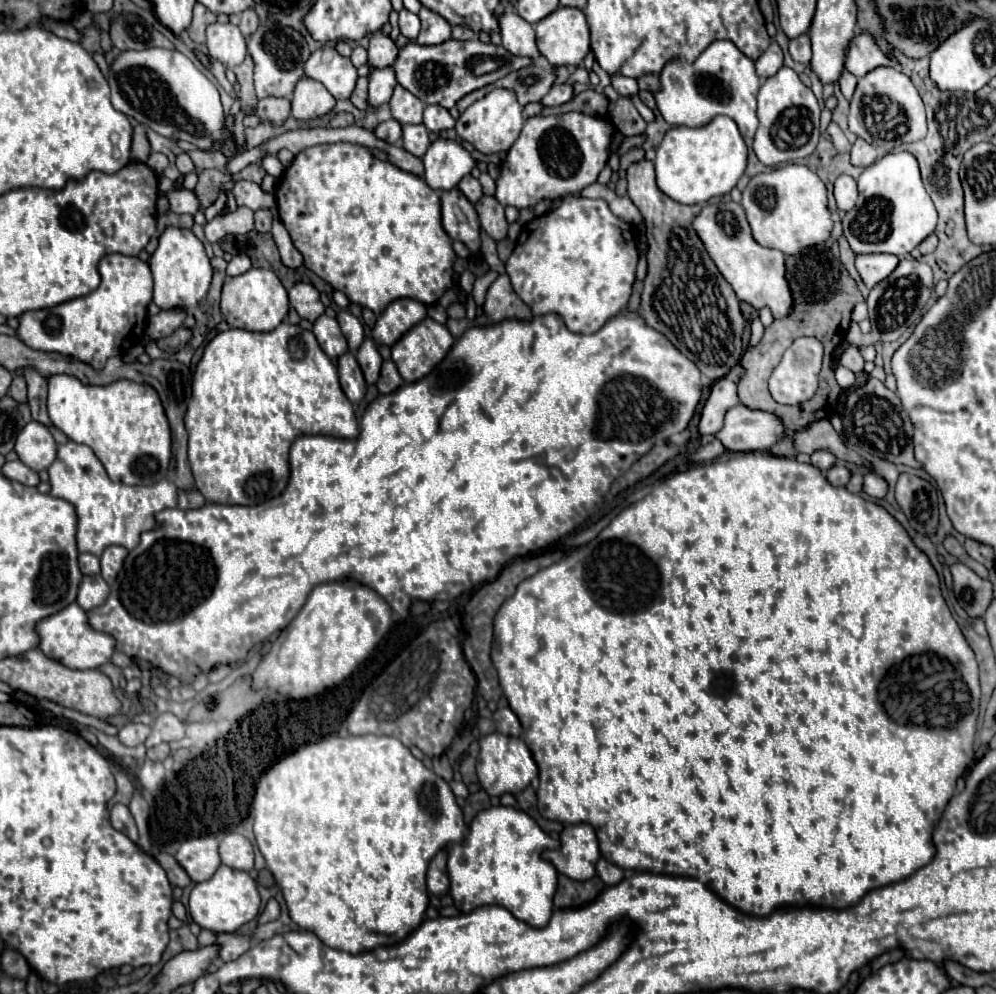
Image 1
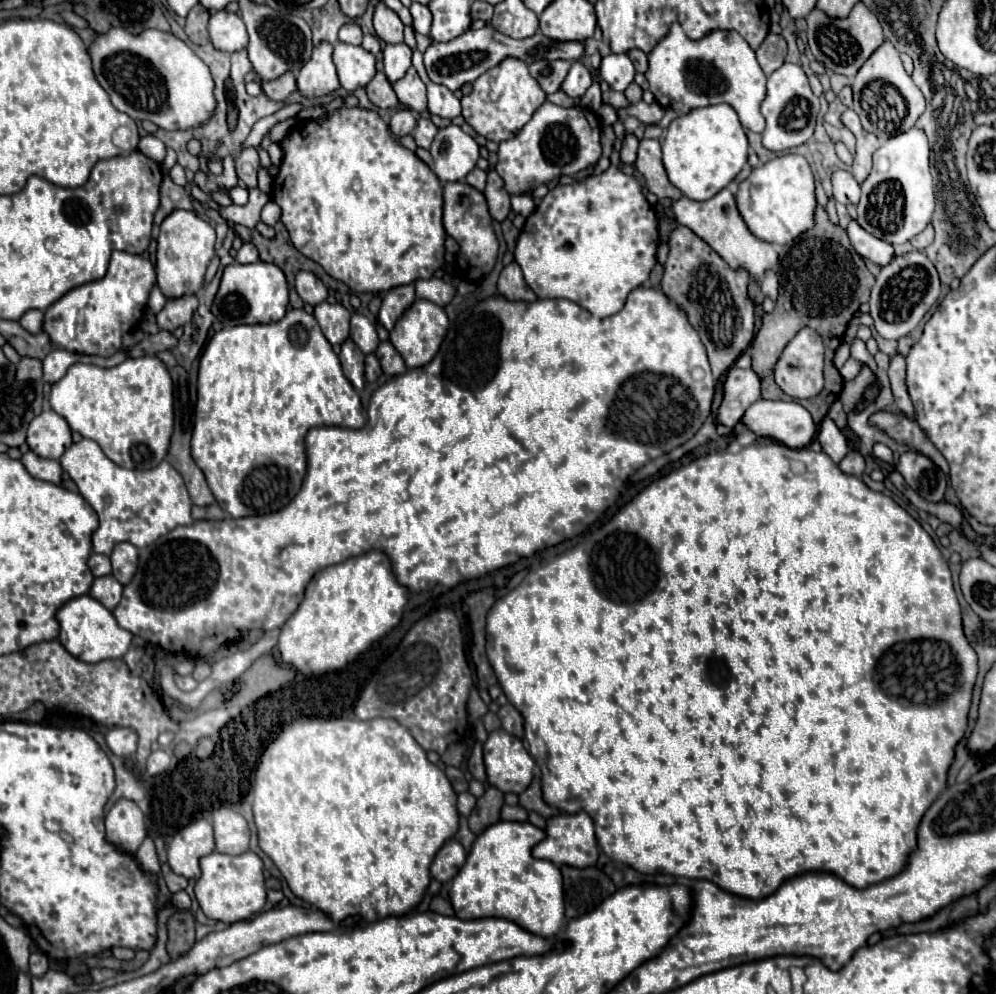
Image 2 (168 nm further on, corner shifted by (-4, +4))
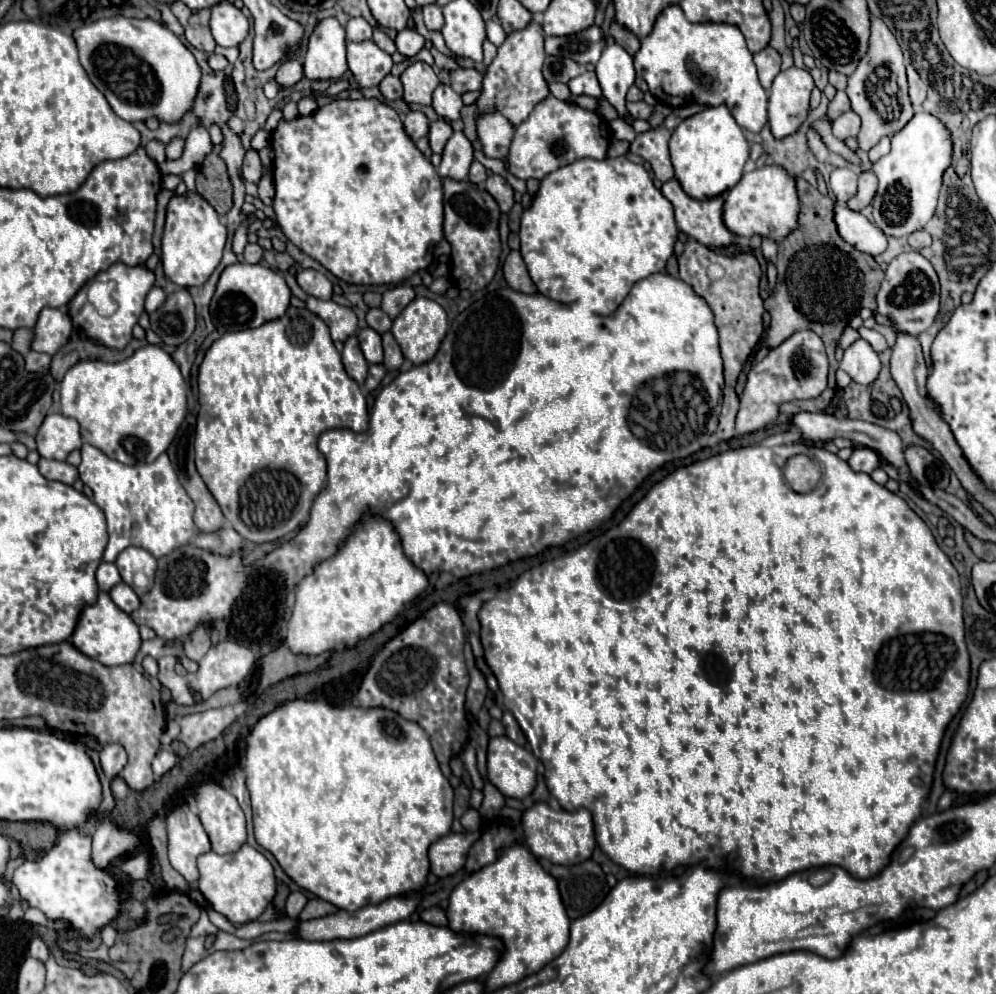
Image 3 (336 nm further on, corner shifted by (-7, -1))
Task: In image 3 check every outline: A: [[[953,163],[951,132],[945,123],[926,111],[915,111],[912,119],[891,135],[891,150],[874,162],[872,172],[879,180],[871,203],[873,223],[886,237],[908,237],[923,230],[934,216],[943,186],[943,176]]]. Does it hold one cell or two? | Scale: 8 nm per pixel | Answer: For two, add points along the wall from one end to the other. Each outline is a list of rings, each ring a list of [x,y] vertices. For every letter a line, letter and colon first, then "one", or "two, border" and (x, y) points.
A: one

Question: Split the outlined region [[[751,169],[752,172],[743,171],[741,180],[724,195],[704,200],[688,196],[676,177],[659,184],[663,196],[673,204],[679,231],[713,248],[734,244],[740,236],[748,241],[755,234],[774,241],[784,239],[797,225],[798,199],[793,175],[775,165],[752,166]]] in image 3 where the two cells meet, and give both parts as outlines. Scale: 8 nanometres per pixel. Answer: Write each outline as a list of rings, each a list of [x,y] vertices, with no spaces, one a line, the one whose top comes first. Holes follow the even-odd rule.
[[[764,165],[761,168],[752,166],[751,169],[752,172],[749,172],[750,169],[743,171],[741,180],[723,195],[722,220],[724,226],[737,239],[740,239],[740,236],[745,238],[744,241],[748,241],[755,234],[771,238],[774,241],[781,241],[797,225],[798,199],[793,175],[789,174],[784,168],[775,165]]]
[[[676,177],[659,184],[659,186],[663,196],[673,204],[675,221],[679,231],[686,233],[689,238],[696,239],[697,242],[713,248],[724,247],[737,242],[737,238],[728,231],[722,220],[723,195],[696,200],[684,192]]]

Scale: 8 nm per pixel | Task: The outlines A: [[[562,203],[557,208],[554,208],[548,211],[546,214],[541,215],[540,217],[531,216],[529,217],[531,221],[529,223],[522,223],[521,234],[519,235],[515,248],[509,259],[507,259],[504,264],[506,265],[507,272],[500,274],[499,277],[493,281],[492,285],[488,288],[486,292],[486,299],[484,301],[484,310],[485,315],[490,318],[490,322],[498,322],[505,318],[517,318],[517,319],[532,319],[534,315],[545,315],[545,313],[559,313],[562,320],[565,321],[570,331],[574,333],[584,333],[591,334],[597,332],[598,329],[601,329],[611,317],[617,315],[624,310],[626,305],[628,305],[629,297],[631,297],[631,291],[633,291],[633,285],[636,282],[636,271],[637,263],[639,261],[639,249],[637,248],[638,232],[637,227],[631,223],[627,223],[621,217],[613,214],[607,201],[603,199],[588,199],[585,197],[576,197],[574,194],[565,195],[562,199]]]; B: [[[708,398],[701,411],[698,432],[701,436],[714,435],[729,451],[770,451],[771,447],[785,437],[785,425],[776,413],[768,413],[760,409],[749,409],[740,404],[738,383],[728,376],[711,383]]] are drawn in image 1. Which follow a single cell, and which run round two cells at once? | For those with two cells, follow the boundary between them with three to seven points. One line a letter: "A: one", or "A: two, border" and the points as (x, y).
A: two, border (507, 272), (512, 289), (530, 309), (532, 315)
B: two, border (739, 404), (734, 405), (724, 415), (722, 427), (716, 435)

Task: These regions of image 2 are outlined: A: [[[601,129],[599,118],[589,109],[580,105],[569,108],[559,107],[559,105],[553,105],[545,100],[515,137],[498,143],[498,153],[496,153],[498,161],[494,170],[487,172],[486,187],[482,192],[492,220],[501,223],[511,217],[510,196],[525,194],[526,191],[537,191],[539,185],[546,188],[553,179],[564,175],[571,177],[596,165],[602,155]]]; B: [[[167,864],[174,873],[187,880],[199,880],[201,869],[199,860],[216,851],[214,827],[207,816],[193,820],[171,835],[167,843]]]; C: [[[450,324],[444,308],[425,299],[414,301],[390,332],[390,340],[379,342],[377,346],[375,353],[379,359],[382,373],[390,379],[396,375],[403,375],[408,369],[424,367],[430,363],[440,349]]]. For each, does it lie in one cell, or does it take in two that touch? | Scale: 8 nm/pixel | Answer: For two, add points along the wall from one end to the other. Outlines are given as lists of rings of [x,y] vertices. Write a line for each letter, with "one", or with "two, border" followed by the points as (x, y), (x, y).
A: two, border (495, 169), (495, 172), (503, 182), (503, 188), (510, 195)
B: one
C: two, border (390, 340), (393, 348), (408, 368)

